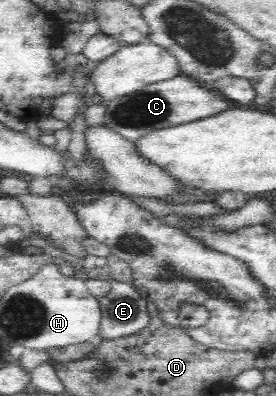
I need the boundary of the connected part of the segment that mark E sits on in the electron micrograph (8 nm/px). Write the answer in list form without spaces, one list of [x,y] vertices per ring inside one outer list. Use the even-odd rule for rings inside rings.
[[[109,278],[108,294],[97,299],[101,318],[95,343],[132,336],[150,324],[147,302],[129,283]]]

